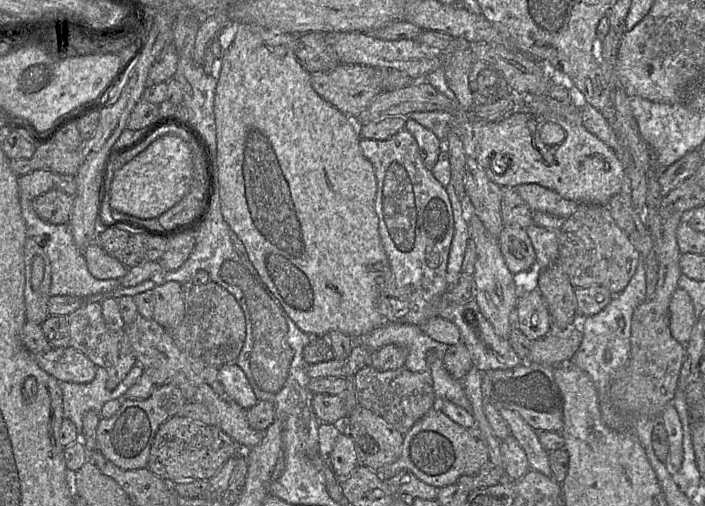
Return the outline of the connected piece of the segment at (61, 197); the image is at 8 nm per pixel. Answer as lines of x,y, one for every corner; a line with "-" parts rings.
52,188
33,199
36,214
51,224
68,224
73,207
74,197

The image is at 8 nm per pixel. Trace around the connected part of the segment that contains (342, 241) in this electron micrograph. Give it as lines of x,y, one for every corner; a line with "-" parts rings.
242,24
237,26
237,32
235,38
228,48
222,55
222,62
220,58
219,62
219,73
217,79
217,86
215,90
214,97
214,115
215,115
215,124
216,124
216,140
217,140
217,154
215,160
216,168
216,177
219,184
219,197
221,203
221,212
224,220
230,226
230,228
235,232
239,237
242,243
245,246
248,257
253,264
254,268
258,272
261,280
267,286
269,291
273,296
278,300
286,314
293,320
293,322
305,333
311,335
312,337
325,337
331,331
340,331
346,335
349,335
354,340
363,334
372,332
375,329
381,328
388,323
388,319
382,315
378,308
377,302
380,295
383,293
384,288
387,286
391,278
391,268
387,258
387,255
382,246
380,234
379,234
379,218
375,212
375,197
377,192
377,180
375,176
375,169
372,163
364,156
359,142
360,136
358,132
358,127
354,121
343,114
337,108
326,102
322,99
313,89
310,81
311,74
308,73
299,63
295,55
295,48
298,41
299,35
293,35
288,33
282,33
272,29
268,29
263,26
255,24

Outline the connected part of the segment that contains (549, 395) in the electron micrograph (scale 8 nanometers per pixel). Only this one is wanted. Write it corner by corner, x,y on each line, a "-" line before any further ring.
528,362
510,369
483,373
482,391
485,402
498,410
517,412
536,431
561,433
564,426
564,401
555,380
554,367

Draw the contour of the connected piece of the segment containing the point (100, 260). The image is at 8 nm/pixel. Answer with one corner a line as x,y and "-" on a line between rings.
96,241
84,250
83,255
89,272
97,279
121,279
128,272
127,267
108,255

